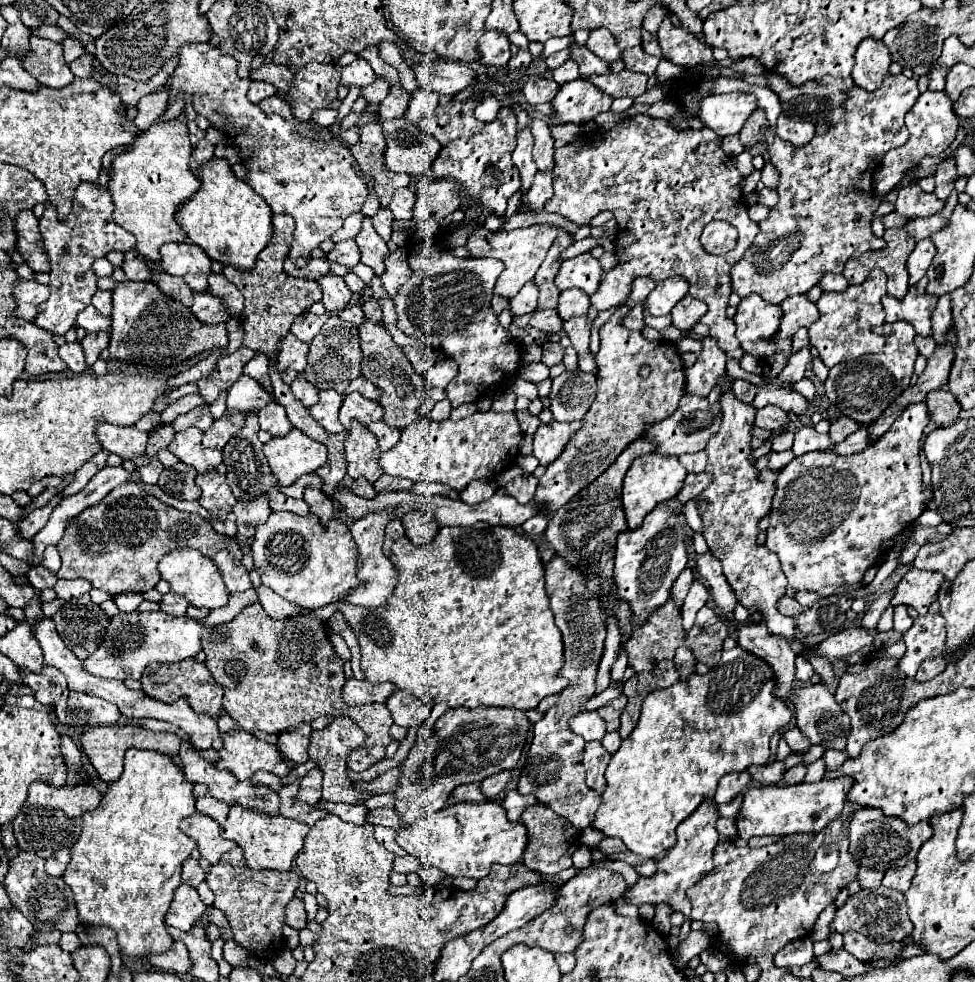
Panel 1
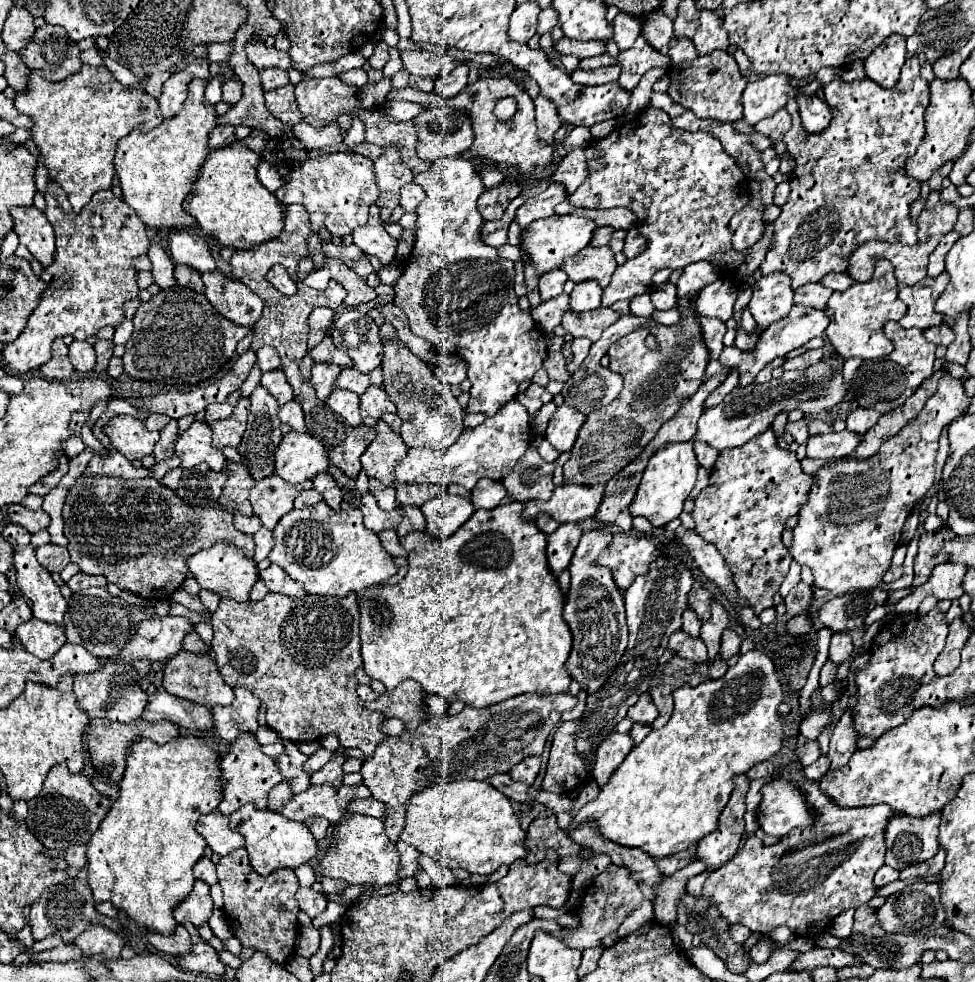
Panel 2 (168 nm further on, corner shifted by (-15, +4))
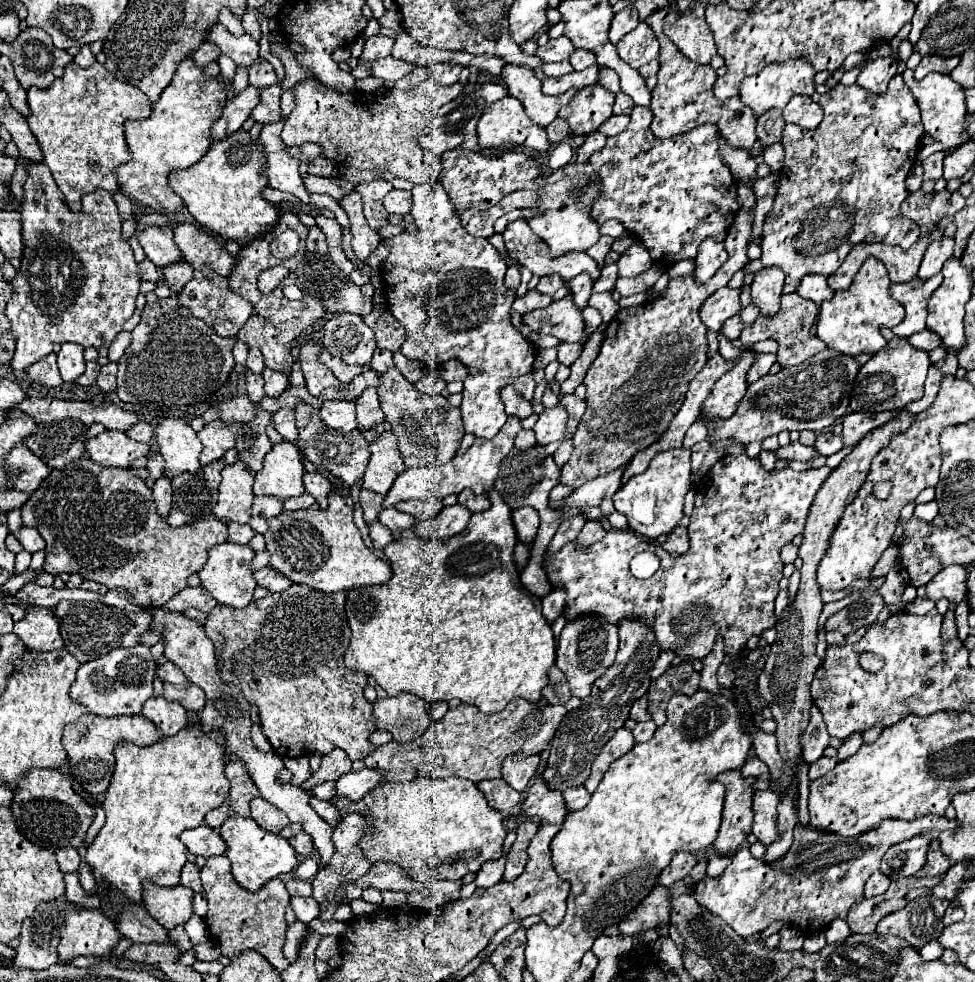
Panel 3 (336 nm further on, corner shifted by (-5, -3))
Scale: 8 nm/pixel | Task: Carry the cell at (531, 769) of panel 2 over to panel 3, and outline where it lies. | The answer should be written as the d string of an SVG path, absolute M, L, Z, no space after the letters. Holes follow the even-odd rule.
M512 754L508 756L504 762L502 762L502 778L518 792L524 792L528 788L528 782L530 778L536 774L536 768L538 768L538 762L540 762L540 756L534 754Z

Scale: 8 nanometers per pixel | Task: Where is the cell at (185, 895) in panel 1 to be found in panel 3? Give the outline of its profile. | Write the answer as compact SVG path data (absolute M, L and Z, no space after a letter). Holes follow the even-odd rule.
M144 880L142 888L144 888L144 894L142 894L144 908L166 930L186 924L188 918L194 914L194 908L192 908L194 892L190 888L184 888L184 886L162 888L150 880Z

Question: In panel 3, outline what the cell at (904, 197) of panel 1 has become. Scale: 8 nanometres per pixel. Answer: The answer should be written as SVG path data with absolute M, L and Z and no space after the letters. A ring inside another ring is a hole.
M936 152L936 154L928 156L922 162L922 166L924 166L924 178L930 178L930 180L942 178L942 160L944 160L944 152Z

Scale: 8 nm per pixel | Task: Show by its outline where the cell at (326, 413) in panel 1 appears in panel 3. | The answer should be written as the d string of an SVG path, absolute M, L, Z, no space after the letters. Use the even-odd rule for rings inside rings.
M326 400L318 414L322 422L334 430L352 432L358 426L352 400Z

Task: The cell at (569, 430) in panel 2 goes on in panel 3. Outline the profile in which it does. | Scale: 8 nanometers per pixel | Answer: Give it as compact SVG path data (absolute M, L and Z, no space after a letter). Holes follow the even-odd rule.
M554 406L554 408L544 408L538 414L538 422L534 424L534 434L536 442L540 446L548 446L550 442L560 442L566 432L566 420L568 412L564 406Z

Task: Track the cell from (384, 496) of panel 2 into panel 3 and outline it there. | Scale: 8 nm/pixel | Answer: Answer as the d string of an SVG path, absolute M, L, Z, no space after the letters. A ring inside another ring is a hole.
M370 490L360 492L360 506L362 506L362 512L364 512L364 522L370 524L378 518L378 512L382 510L382 500L384 500L382 494L374 494Z

